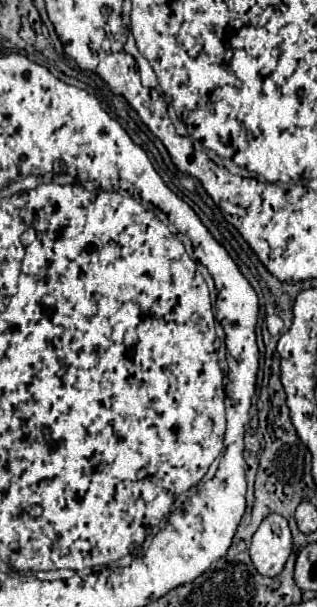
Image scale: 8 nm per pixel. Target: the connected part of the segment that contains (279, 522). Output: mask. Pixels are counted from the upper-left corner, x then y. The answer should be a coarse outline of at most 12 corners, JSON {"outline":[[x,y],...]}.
{"outline":[[281,515],[259,525],[249,547],[255,569],[277,577],[293,549]]}

